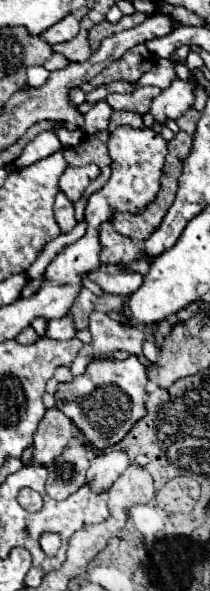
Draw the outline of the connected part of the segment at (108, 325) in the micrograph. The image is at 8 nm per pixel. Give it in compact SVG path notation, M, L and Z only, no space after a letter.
M93 311L89 317L89 333L93 337L91 343L85 343L81 353L75 357L71 365L73 375L81 375L93 357L111 355L113 351L129 351L135 355L143 355L143 343L155 341L153 337L155 325L145 327L123 327L105 313Z

